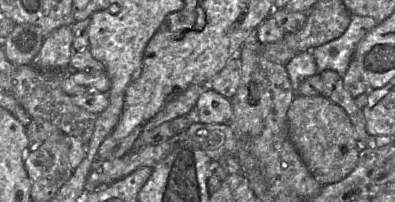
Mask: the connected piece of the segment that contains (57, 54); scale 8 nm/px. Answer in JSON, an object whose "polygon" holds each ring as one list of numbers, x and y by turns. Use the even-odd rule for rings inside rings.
{"polygon":[[62,26,44,38,32,65,39,70,59,70,68,67,72,49,72,26]]}

